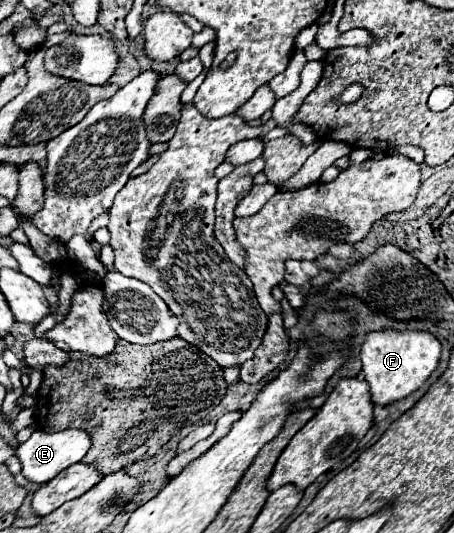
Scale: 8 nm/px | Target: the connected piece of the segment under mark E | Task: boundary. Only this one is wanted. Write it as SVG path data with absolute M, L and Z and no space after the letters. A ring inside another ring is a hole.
M35 429L33 435L23 445L19 445L17 457L23 465L21 471L29 481L47 483L57 473L67 469L69 465L81 461L87 455L89 447L91 447L91 439L89 439L87 431L83 431L83 429L65 429L65 431L59 431L59 433L45 433L41 429Z

